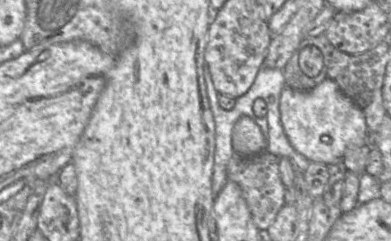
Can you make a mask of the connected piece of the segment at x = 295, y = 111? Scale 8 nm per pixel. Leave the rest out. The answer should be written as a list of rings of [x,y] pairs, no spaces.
[[[325,79],[309,91],[298,91],[286,85],[280,95],[280,116],[285,134],[292,147],[310,162],[332,164],[343,160],[349,148],[368,143],[368,128],[362,109],[340,89],[332,79]]]

